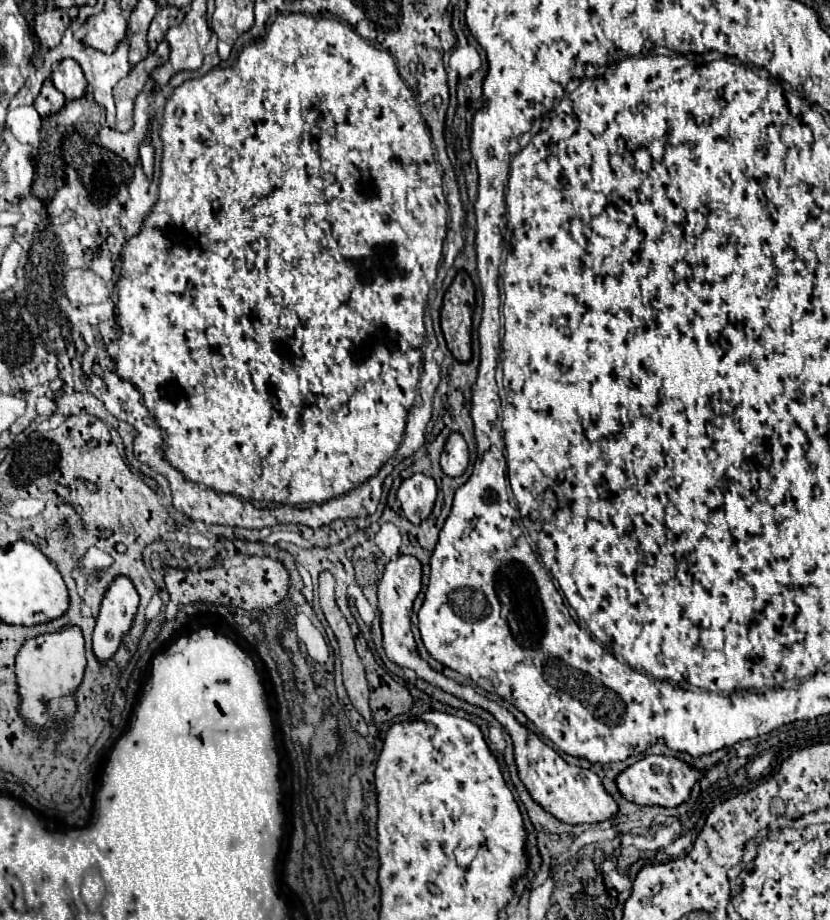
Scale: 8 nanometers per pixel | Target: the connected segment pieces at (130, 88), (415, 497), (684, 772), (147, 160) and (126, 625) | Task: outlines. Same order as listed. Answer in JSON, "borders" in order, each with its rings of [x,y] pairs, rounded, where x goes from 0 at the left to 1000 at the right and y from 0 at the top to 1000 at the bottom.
{"borders":[[[[180,60],[175,66],[165,68],[153,84],[148,84],[139,95],[136,95],[136,108],[139,108],[139,116],[141,116],[141,142],[151,145],[160,138],[160,110],[165,105],[165,101],[175,95],[180,82],[184,79],[184,75],[194,71],[194,64],[189,60]]],[[[500,514],[486,521],[483,529],[478,532],[478,542],[483,547],[486,560],[498,571],[505,571],[510,564],[519,560],[524,542],[527,542],[527,529],[524,529],[522,518]]],[[[780,821],[777,825],[767,827],[765,832],[755,834],[746,845],[743,845],[743,855],[748,864],[755,871],[763,871],[767,875],[794,875],[794,877],[816,877],[825,873],[833,864],[833,855],[837,849],[845,845],[845,838],[830,834],[828,829],[813,825],[813,823],[801,823],[801,821]]],[[[180,155],[170,158],[170,177],[172,177],[172,186],[182,192],[182,188],[184,188],[184,160]]],[[[141,625],[124,647],[122,664],[112,688],[112,708],[119,718],[129,718],[143,703],[146,692],[158,684],[167,645],[155,627]]]]}

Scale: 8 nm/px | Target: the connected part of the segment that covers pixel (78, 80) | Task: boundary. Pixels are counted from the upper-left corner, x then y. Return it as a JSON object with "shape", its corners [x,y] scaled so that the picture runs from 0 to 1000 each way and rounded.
{"shape":[[[76,64],[71,68],[71,73],[64,77],[61,88],[83,110],[100,105],[102,95],[105,95],[105,86],[102,86],[95,68],[88,64]]]}

